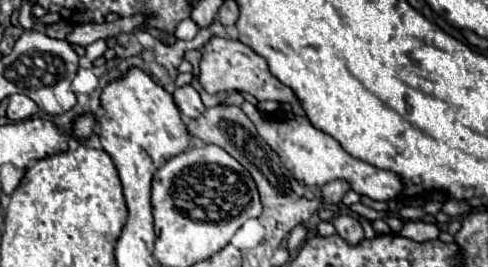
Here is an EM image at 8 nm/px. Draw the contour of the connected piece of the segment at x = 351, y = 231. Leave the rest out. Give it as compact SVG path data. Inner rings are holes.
M338 216L336 220L332 220L336 232L346 240L350 242L352 246L358 244L362 238L364 238L364 230L362 230L362 224L358 218L352 218L352 216Z

